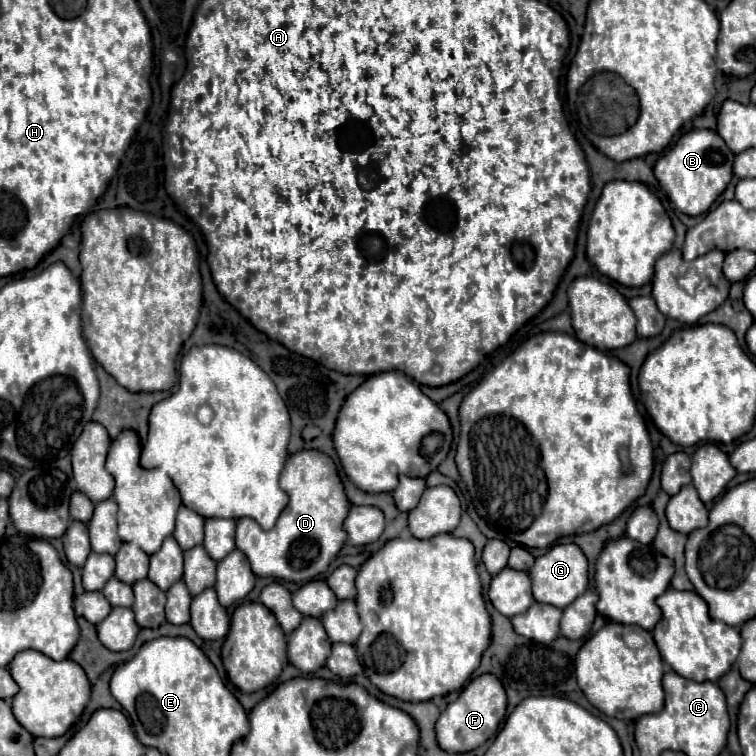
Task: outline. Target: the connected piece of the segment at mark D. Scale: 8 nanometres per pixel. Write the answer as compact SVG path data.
M300 451L288 457L280 487L284 487L290 501L280 513L274 529L264 531L248 517L238 519L236 547L248 557L254 575L274 577L288 583L308 583L322 575L342 549L346 541L342 523L344 515L348 515L350 503L342 481L336 475L336 465L328 455L318 451Z

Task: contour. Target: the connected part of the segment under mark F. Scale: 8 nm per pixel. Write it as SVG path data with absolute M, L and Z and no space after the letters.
M490 673L472 679L468 687L460 693L460 697L452 701L436 721L436 739L440 743L440 749L448 753L466 753L480 747L498 731L498 725L502 723L504 715L506 693L502 683Z

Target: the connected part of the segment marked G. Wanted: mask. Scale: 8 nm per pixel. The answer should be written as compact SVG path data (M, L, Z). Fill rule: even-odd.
M574 543L554 545L550 547L548 553L536 559L534 567L530 569L530 579L532 579L532 595L538 603L548 603L564 609L568 607L568 603L572 603L572 599L576 599L588 589L588 561L582 549Z

